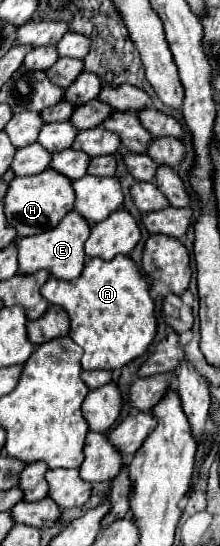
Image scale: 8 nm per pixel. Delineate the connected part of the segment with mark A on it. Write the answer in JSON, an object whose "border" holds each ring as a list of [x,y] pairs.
{"border":[[[129,256],[113,260],[89,258],[75,282],[49,278],[41,288],[43,298],[63,306],[71,318],[69,336],[85,350],[83,370],[115,370],[145,354],[157,334],[155,302],[149,296],[149,282]]]}

